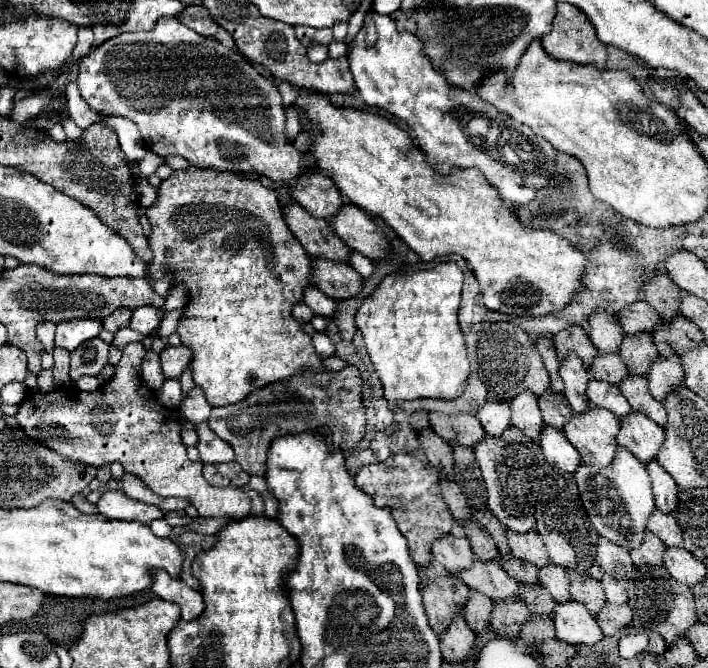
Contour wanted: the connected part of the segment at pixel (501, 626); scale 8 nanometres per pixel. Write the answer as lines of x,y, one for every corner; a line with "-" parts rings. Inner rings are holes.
518,598
514,600
496,600
490,616
490,626
506,638
516,638
520,632
522,622
530,618
530,612
524,602

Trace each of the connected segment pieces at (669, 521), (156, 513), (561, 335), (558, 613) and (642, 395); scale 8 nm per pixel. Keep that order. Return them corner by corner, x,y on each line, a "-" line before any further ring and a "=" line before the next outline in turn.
654,508
650,520
646,522
646,528
654,532
666,546
682,546
682,532
672,512
666,514
660,508
=
108,490
98,500
98,512
112,520
130,520
140,524
150,524
156,518
162,518
164,512
156,506
130,500
122,490
=
570,326
566,328
566,332
558,332
558,336
554,336
552,342
560,356
574,352
584,364
590,364
590,360
594,360
596,356
596,348
582,326
=
568,600
566,604
556,604
554,610
556,636
570,644
596,644
602,640
602,632
596,624
596,618
586,612
584,604
578,600
=
626,376
626,380
622,380
622,384
618,384
618,388
634,410
644,412
662,428
666,426
666,410
658,400
654,400
654,396
650,396
644,376

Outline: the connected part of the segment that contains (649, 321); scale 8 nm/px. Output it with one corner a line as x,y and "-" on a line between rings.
638,300
630,304
630,310
620,310
616,314
618,322
622,324
626,334
636,334
636,332
650,332
652,326
660,322
660,314
650,308
646,302

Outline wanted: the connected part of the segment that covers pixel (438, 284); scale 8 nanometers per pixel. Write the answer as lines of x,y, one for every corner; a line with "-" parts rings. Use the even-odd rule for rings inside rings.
440,262
432,270
418,270
408,266
406,272
392,272
382,278
372,296
362,298
356,312
356,326
364,336
364,344
372,366
382,382
384,398
388,404
396,400
414,398
456,398
462,394
466,378
470,374
470,364
464,346
464,334
458,326
458,304
464,284
464,274
456,262

